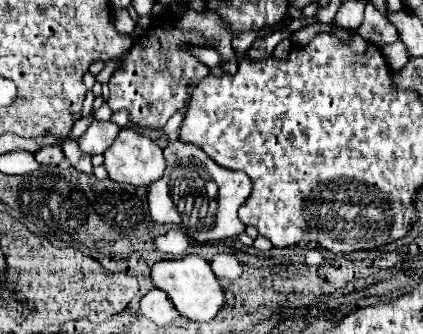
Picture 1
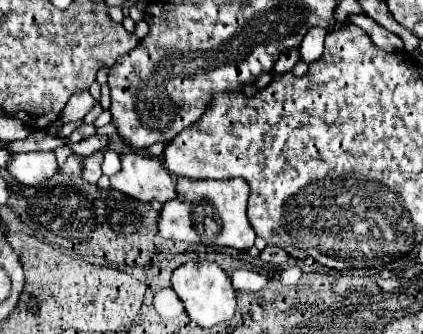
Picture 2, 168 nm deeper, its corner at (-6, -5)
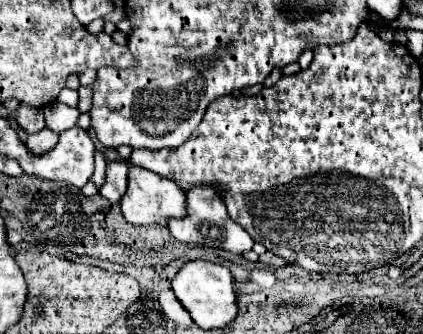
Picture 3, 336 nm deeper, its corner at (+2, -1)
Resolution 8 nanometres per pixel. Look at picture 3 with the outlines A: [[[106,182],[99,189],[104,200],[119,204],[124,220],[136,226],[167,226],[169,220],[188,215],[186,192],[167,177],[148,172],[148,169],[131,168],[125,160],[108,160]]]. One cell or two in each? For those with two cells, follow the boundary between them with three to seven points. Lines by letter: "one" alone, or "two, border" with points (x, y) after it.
A: two, border (130, 167), (127, 171), (126, 192), (120, 204)

